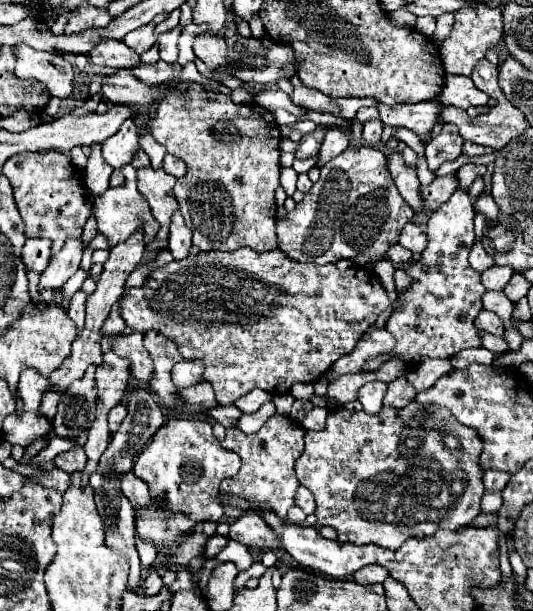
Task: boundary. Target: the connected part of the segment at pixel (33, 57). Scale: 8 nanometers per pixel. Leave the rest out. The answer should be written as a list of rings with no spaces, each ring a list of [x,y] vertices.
[[[18,45],[16,75],[20,79],[42,81],[50,95],[66,99],[74,91],[74,67],[60,55],[46,51],[34,51],[28,45]]]

